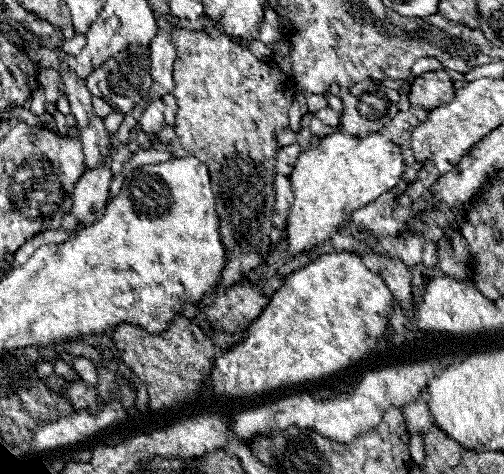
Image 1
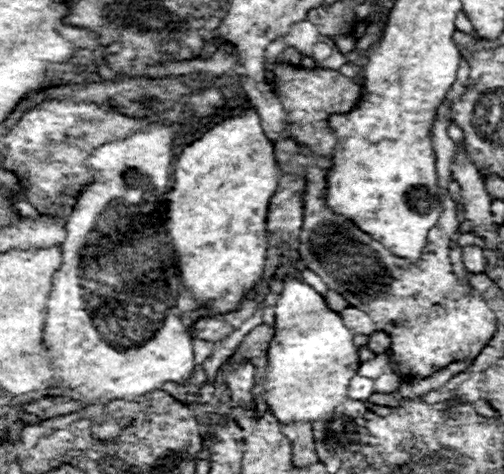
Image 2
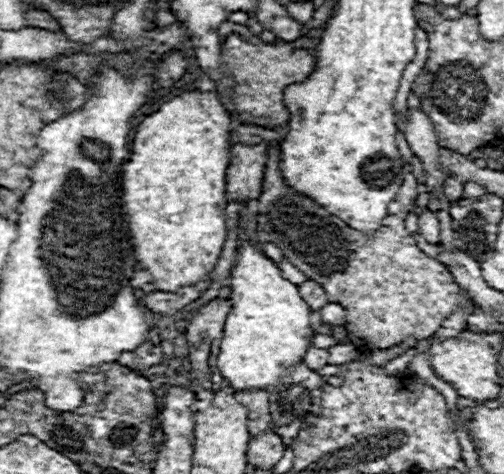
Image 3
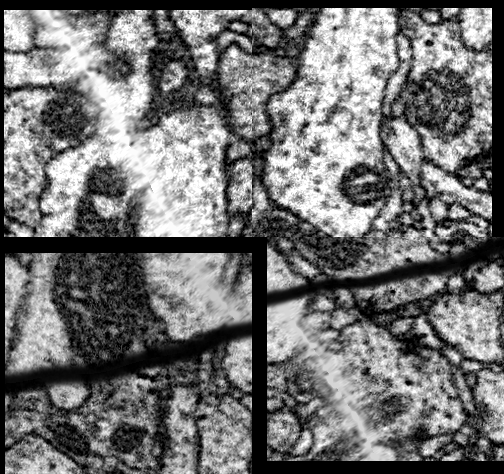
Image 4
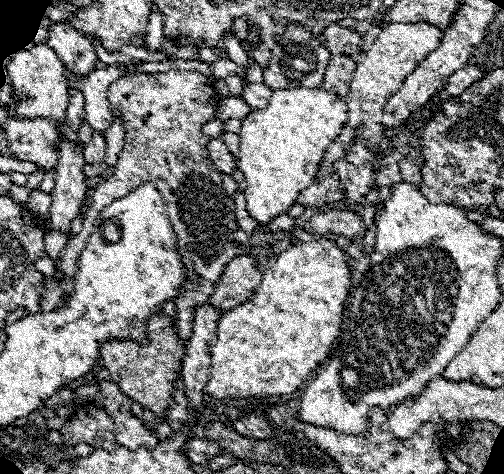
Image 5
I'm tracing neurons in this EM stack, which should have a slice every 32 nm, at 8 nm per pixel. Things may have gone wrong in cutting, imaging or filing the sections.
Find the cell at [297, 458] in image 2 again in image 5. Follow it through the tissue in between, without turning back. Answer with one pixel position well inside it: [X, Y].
[337, 75]

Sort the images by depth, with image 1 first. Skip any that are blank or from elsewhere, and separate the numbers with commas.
1, 4, 3, 2, 5

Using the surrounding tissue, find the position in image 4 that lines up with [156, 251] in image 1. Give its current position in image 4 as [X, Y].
[322, 153]

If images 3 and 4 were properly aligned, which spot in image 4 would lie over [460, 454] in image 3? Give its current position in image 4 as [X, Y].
[466, 420]

